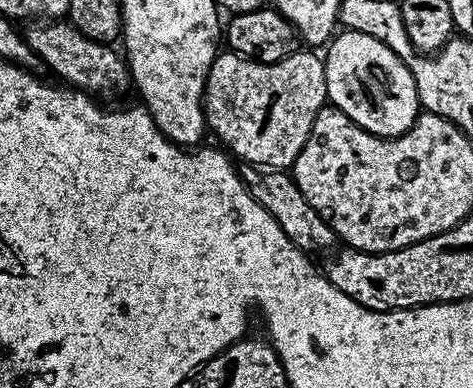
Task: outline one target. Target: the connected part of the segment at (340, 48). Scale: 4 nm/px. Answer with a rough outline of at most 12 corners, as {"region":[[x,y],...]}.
{"region":[[349,30],[324,52],[329,103],[373,136],[420,105],[405,62]]}

